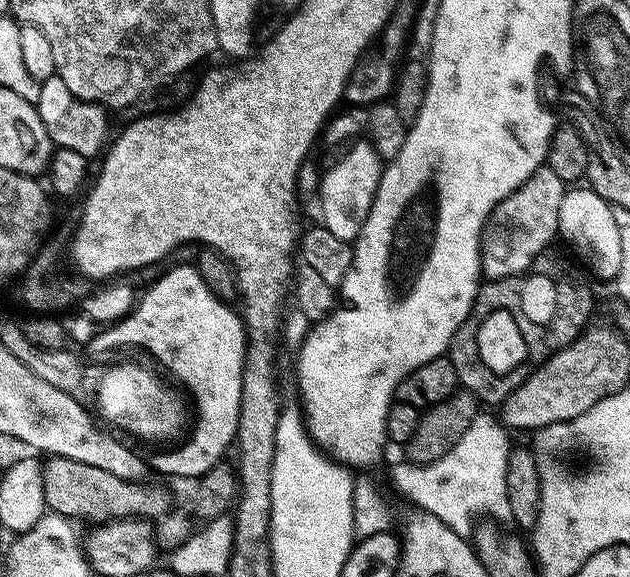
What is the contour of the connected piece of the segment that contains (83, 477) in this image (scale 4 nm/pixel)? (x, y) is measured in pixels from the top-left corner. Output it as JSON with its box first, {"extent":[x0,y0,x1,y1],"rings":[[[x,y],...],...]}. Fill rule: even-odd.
{"extent":[43,457,170,521],"rings":[[[49,457],[44,460],[43,493],[45,494],[45,506],[54,515],[63,515],[67,519],[80,521],[83,519],[97,519],[93,521],[108,521],[111,519],[148,519],[156,521],[170,510],[169,491],[165,487],[156,487],[150,481],[138,481],[132,483],[123,477],[115,477],[115,473],[106,473],[95,465],[83,465],[79,461]]]}

